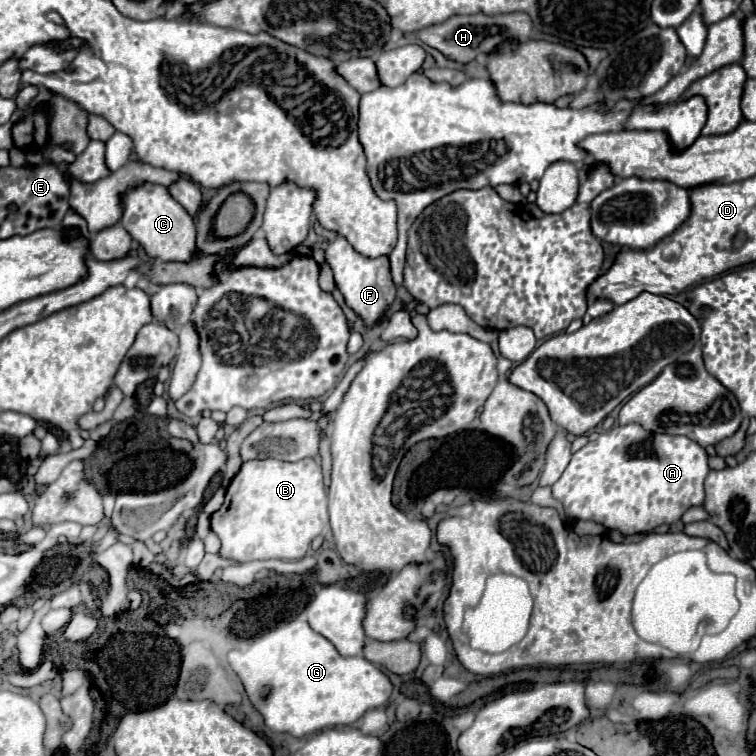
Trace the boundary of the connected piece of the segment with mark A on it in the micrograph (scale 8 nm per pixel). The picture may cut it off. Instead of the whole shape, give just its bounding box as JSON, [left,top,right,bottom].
[552,425,710,535]

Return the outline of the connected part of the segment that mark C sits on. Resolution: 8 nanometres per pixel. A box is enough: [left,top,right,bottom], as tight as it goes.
[120,185,204,263]

